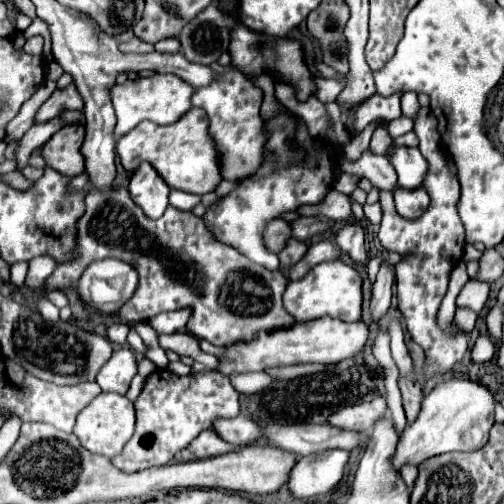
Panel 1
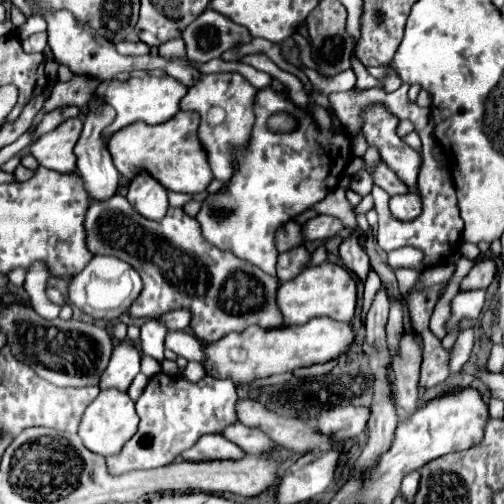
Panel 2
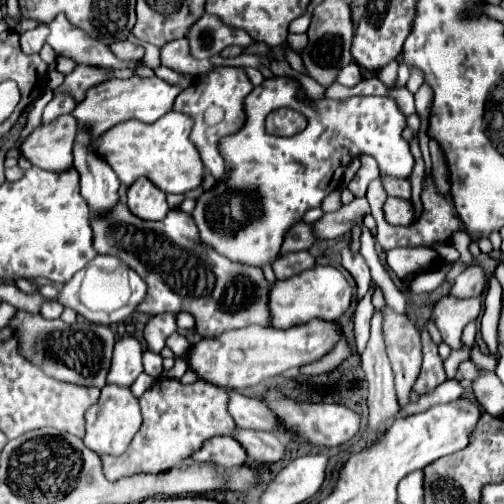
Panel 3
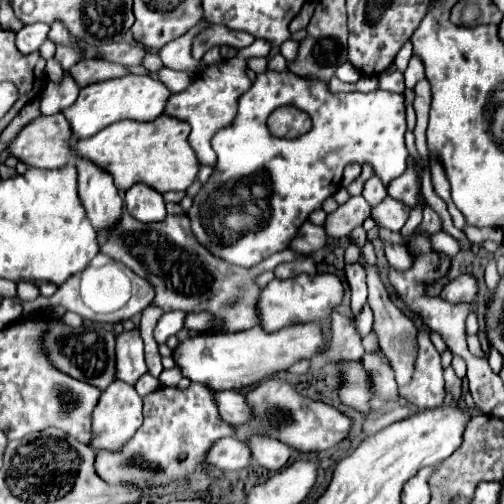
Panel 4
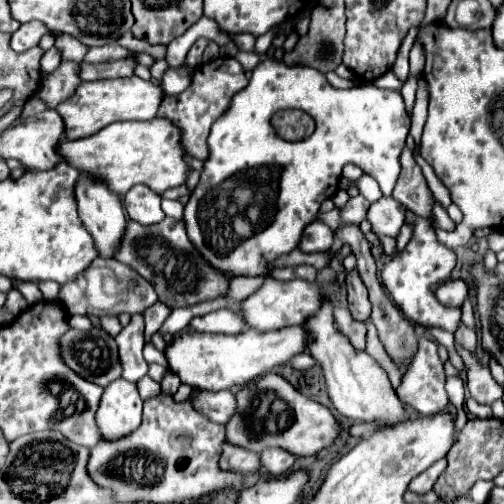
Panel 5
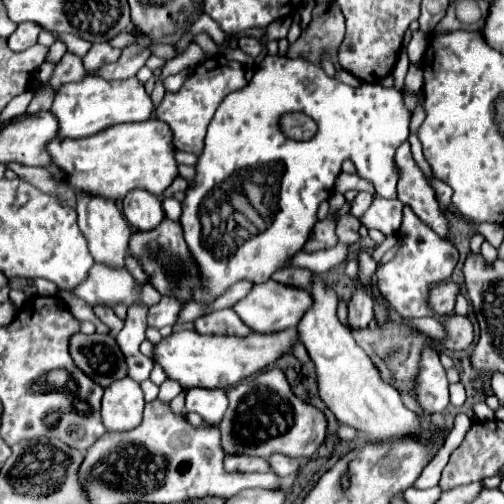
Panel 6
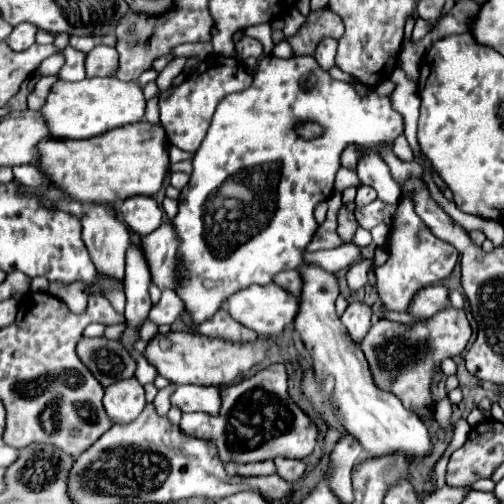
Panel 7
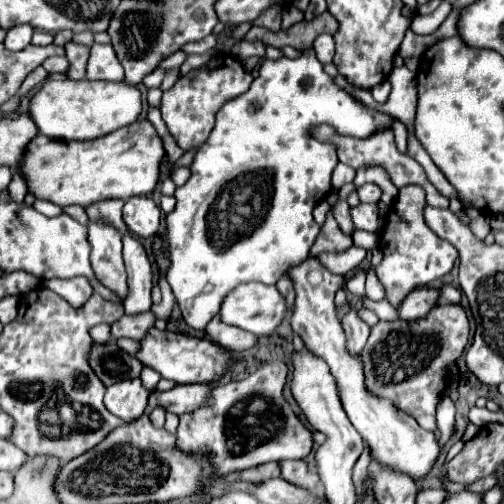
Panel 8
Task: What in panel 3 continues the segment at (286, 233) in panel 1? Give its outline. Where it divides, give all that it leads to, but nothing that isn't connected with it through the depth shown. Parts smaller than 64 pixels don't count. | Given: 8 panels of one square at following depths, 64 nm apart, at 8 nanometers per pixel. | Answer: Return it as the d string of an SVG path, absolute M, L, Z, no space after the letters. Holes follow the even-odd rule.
M304 222L300 224L294 224L290 230L288 230L288 236L284 236L284 244L282 244L282 254L286 252L298 252L298 250L308 250L312 244L314 244L314 234L312 234L312 228Z

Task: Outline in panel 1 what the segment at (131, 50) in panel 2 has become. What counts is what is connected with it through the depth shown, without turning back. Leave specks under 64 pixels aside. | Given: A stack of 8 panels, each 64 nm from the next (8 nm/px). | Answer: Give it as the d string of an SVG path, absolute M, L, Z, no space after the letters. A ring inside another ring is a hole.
M132 38L128 44L120 44L122 52L152 52L154 46L148 42L142 42L138 38Z

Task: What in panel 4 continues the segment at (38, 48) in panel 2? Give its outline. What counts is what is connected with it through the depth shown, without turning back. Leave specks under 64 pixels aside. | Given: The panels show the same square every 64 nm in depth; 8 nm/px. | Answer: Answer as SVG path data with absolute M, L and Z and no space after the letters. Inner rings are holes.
M28 24L16 34L16 46L22 54L32 54L46 40L50 26L48 24Z

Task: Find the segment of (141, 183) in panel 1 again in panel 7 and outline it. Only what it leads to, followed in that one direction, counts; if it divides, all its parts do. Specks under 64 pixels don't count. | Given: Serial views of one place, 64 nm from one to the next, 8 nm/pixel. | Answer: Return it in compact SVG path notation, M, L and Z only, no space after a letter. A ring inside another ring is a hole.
M130 196L124 200L120 212L128 228L140 236L150 234L162 224L162 208L152 196Z

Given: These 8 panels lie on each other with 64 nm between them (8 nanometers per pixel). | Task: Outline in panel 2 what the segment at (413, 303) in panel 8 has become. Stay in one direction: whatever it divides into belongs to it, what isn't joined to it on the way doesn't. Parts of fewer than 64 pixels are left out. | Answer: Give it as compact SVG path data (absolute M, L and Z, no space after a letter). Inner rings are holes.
M480 258L474 268L468 272L468 276L462 280L460 290L476 290L476 288L488 288L492 280L498 274L498 266L494 258Z

